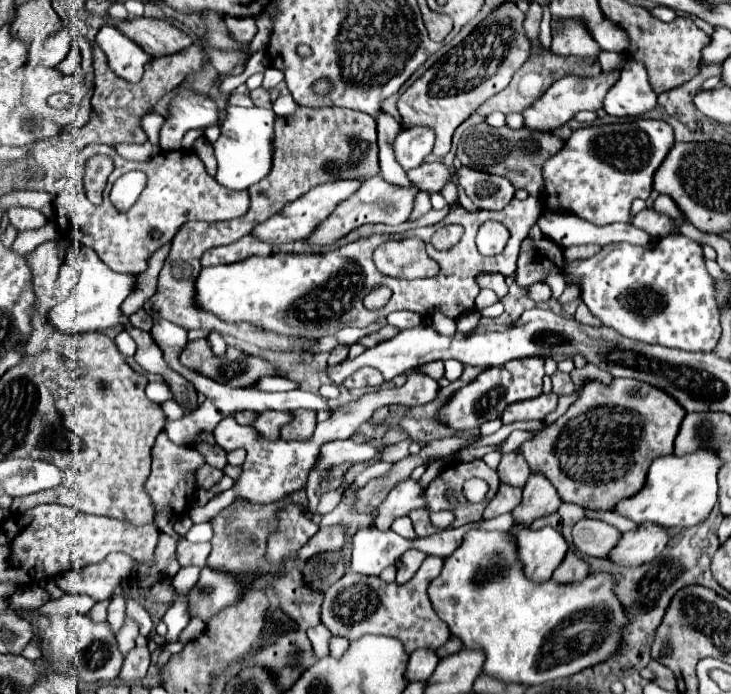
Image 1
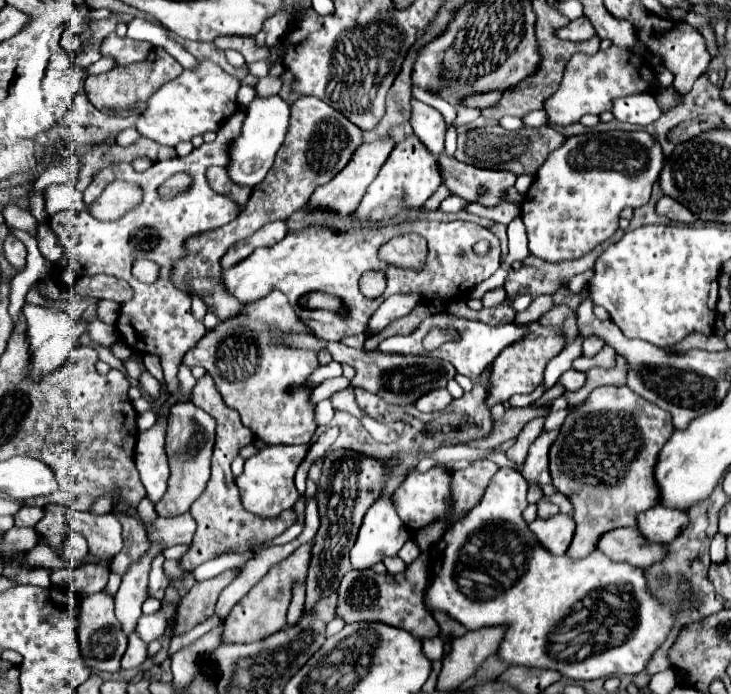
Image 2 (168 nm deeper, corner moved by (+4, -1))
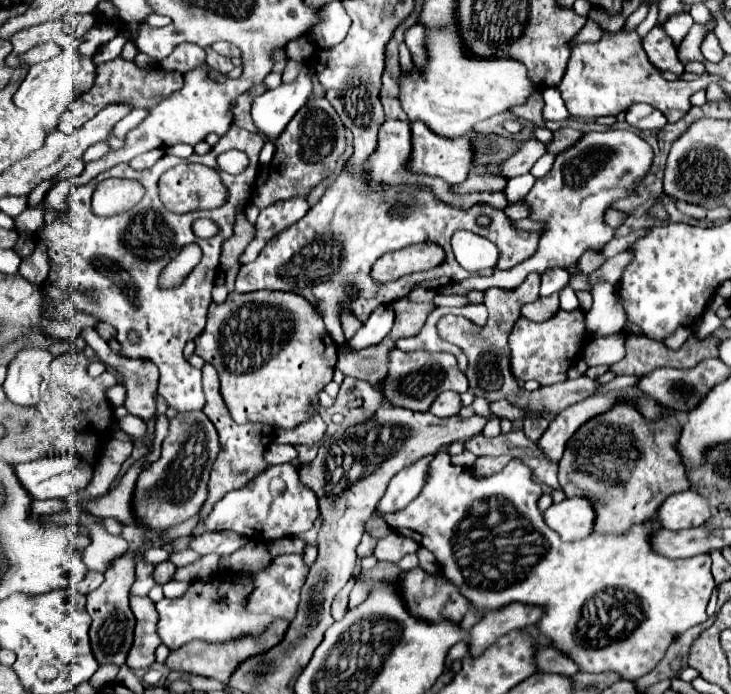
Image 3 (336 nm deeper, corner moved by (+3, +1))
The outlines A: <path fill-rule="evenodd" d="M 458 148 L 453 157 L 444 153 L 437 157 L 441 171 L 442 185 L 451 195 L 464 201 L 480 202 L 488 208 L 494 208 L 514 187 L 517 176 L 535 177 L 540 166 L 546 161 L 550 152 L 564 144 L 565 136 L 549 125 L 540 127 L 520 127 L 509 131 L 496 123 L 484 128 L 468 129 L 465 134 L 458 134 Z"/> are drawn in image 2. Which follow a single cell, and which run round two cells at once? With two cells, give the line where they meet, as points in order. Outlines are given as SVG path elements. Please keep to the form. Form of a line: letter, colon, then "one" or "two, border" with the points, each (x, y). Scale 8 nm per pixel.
A: two, border (453, 157), (463, 163), (470, 163), (478, 167), (505, 169), (516, 177)

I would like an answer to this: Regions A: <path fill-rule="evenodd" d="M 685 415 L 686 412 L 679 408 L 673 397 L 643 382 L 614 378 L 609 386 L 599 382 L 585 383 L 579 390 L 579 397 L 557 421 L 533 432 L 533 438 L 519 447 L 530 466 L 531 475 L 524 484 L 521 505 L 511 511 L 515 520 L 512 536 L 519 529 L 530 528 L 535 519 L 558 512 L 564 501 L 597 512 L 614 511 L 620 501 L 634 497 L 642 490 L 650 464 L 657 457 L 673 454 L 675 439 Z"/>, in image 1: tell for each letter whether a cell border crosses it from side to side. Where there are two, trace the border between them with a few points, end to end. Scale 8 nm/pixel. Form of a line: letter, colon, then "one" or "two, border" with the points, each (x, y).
A: two, border (531, 472), (540, 471), (550, 481), (563, 501)

